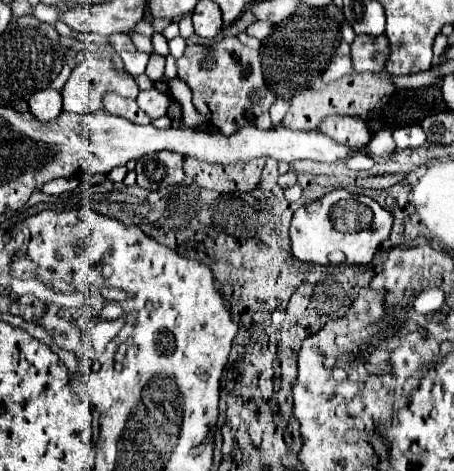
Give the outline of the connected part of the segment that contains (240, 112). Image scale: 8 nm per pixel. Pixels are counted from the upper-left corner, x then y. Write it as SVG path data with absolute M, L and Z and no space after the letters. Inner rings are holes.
M225 36L215 48L203 44L187 46L185 54L177 60L177 78L191 88L195 108L225 136L245 126L255 126L259 130L271 128L269 108L275 102L275 94L265 84L261 56L257 50L243 46L237 36Z

